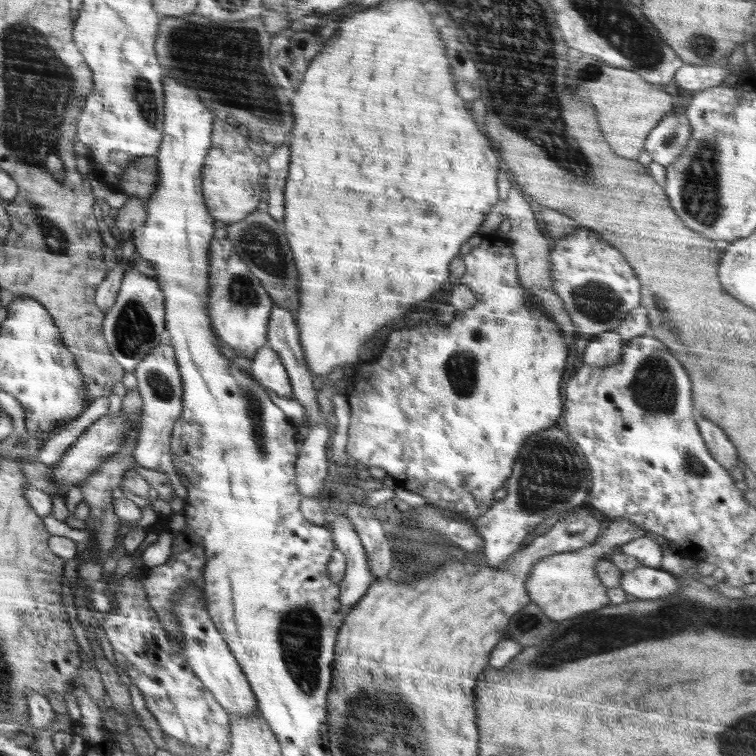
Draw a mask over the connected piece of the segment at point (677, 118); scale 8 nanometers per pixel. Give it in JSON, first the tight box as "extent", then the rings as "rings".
{"extent":[644,112,691,167],"rings":[[[683,112],[669,113],[650,131],[644,148],[654,162],[667,167],[686,147],[691,130]]]}

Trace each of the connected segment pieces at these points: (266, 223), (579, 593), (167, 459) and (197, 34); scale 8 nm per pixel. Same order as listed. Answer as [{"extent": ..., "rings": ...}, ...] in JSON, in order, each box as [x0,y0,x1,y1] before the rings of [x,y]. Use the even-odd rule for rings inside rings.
[{"extent":[226,208,300,319],"rings":[[[256,208],[242,220],[227,224],[226,240],[232,242],[236,254],[248,265],[252,274],[260,279],[273,302],[288,310],[296,319],[296,312],[300,308],[298,272],[283,229],[284,227],[278,225],[267,211]]]},{"extent":[526,517,646,623],"rings":[[[618,517],[609,524],[606,531],[598,535],[591,545],[572,552],[563,552],[542,558],[540,562],[534,564],[532,574],[526,582],[530,602],[538,605],[552,621],[559,623],[567,618],[608,606],[607,588],[598,578],[596,564],[600,560],[609,558],[626,542],[640,538],[646,533],[646,529],[634,525],[630,520],[626,520],[626,517]]]},{"extent":[134,344,187,499],"rings":[[[160,344],[154,348],[134,369],[134,376],[138,379],[137,390],[142,397],[141,422],[137,445],[134,448],[135,466],[151,468],[163,472],[168,477],[168,482],[176,491],[176,495],[182,499],[187,498],[187,490],[181,484],[179,476],[172,464],[170,439],[173,425],[182,414],[183,387],[180,379],[178,366],[174,358],[174,350],[171,346]]]},{"extent":[155,12,294,147],"rings":[[[196,12],[179,17],[163,16],[159,21],[155,52],[164,71],[194,90],[215,117],[235,117],[238,123],[249,129],[252,138],[265,140],[266,143],[278,147],[289,140],[294,126],[294,114],[290,96],[278,84],[273,74],[268,50],[271,35],[262,22],[260,18],[250,18],[242,22],[216,22],[204,16],[196,16]]]}]

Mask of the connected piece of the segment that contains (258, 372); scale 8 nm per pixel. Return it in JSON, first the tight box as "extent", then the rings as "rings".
{"extent":[250,347,293,398],"rings":[[[269,347],[258,350],[253,358],[250,372],[253,378],[282,398],[291,398],[293,389],[288,377],[287,370],[284,369],[277,352]]]}

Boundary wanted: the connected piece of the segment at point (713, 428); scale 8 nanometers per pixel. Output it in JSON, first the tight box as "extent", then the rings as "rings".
{"extent":[696,420,738,472],"rings":[[[698,420],[696,424],[710,454],[716,459],[716,462],[722,464],[730,472],[738,464],[738,454],[736,454],[736,448],[732,446],[732,442],[726,438],[722,428],[718,428],[716,424],[712,424],[708,420]]]}

